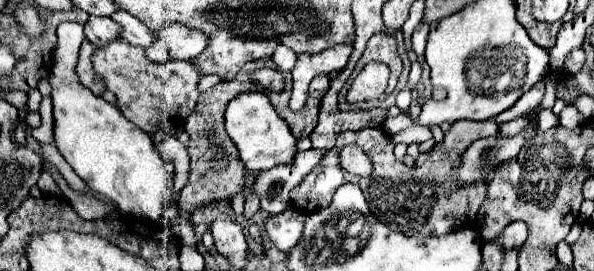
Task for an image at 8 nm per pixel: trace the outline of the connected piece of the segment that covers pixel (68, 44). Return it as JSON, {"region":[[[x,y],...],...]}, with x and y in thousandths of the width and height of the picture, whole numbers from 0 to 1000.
{"region":[[[106,81],[96,103],[96,140],[82,280],[89,317],[89,531],[160,723],[190,738],[207,797],[268,812],[288,701],[291,613],[261,561],[247,487],[221,458],[197,391],[160,354],[133,303],[126,244],[140,155],[140,96],[130,81]]]}

